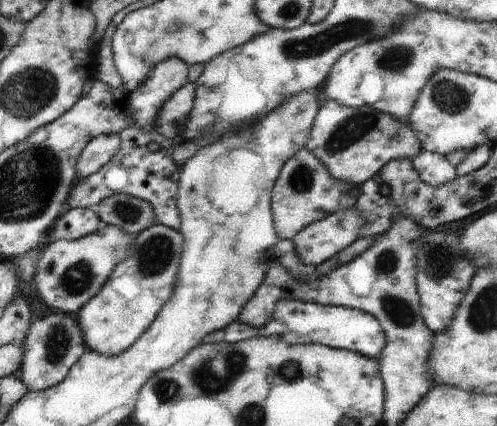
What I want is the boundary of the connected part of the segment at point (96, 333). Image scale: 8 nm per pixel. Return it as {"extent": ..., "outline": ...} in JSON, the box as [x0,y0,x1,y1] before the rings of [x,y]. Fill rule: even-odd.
{"extent":[76,224,184,356],"outline":[[[154,224],[134,237],[132,248],[128,248],[128,256],[124,262],[115,266],[110,278],[99,290],[99,294],[90,299],[76,315],[78,324],[84,330],[84,344],[104,356],[118,356],[131,348],[135,340],[152,324],[164,304],[168,304],[174,292],[180,253],[184,244],[184,236],[173,228],[163,224]],[[130,274],[138,278],[140,292],[136,298],[126,300],[122,294],[110,288],[114,276]]]}

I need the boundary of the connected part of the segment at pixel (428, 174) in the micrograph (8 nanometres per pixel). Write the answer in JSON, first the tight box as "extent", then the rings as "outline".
{"extent":[412,149,457,186],"outline":[[[421,149],[412,159],[420,180],[430,186],[444,186],[457,177],[456,169],[446,157]]]}

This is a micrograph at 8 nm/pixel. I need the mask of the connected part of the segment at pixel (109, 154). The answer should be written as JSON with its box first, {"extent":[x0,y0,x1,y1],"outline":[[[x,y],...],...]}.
{"extent":[76,134,120,180],"outline":[[[104,134],[95,137],[82,149],[76,164],[77,180],[93,173],[110,163],[120,147],[119,134]]]}

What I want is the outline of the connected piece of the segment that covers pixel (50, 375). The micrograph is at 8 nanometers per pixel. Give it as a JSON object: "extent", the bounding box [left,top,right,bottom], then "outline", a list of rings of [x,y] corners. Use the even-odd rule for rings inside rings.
{"extent":[19,311,84,391],"outline":[[[52,311],[44,318],[34,318],[22,344],[23,361],[19,376],[28,391],[43,391],[60,384],[71,372],[74,362],[79,362],[84,352],[82,334],[68,314]]]}

